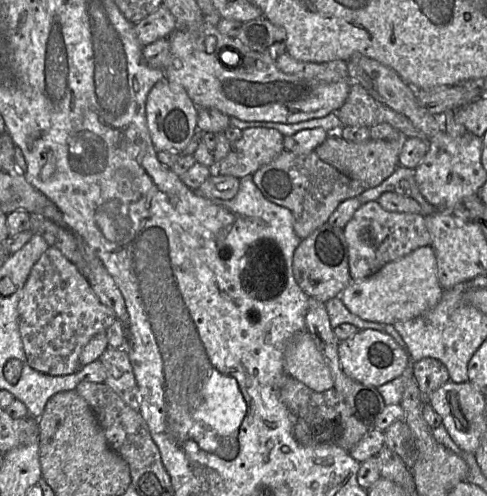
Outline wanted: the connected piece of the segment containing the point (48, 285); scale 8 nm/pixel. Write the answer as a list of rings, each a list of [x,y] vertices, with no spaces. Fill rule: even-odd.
[[[49,247],[33,265],[18,302],[18,327],[31,368],[43,374],[62,376],[76,372],[80,367],[79,356],[84,346],[97,334],[106,332],[115,322],[113,310],[102,304],[86,278],[58,249]]]

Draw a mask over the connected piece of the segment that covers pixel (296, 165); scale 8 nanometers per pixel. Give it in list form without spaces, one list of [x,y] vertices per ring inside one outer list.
[[[283,150],[272,162],[258,169],[252,180],[267,200],[291,211],[294,231],[301,240],[326,224],[343,201],[366,190],[359,181],[323,162],[315,151],[294,153]]]

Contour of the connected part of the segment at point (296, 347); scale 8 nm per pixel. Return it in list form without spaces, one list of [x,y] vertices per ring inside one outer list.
[[[304,330],[294,336],[284,351],[285,373],[315,392],[333,389],[331,371],[313,337]]]

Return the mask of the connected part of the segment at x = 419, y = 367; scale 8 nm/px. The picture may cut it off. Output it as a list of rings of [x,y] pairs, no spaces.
[[[434,358],[413,362],[412,375],[417,381],[424,404],[429,404],[431,394],[450,380],[447,368]]]

